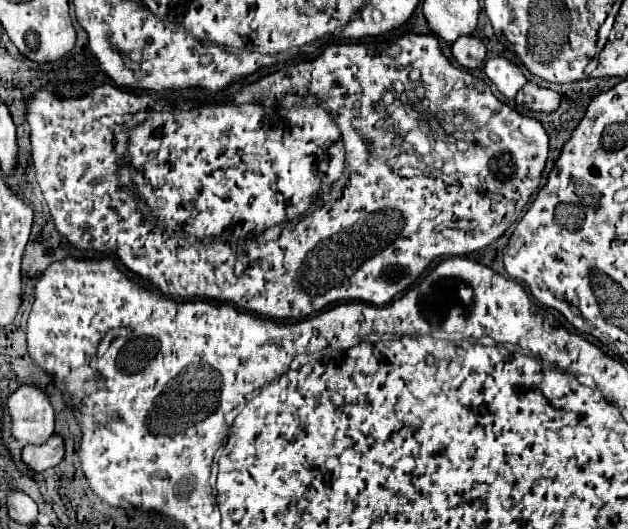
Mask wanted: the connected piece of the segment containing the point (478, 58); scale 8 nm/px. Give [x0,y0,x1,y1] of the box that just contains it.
[452,36,486,68]

